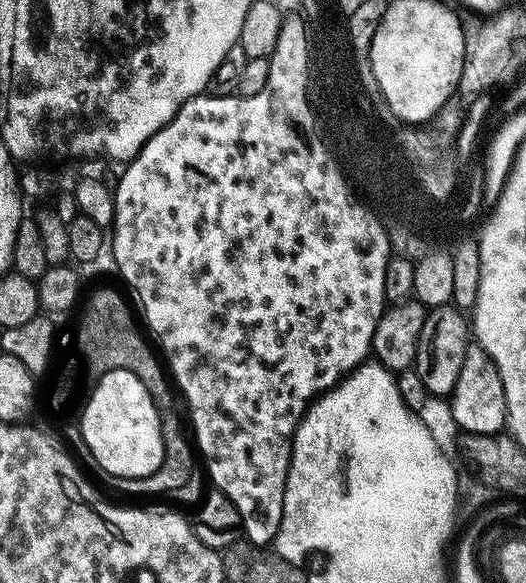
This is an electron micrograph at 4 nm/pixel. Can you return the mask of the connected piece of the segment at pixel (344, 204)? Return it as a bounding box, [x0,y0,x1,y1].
[112,24,392,548]

